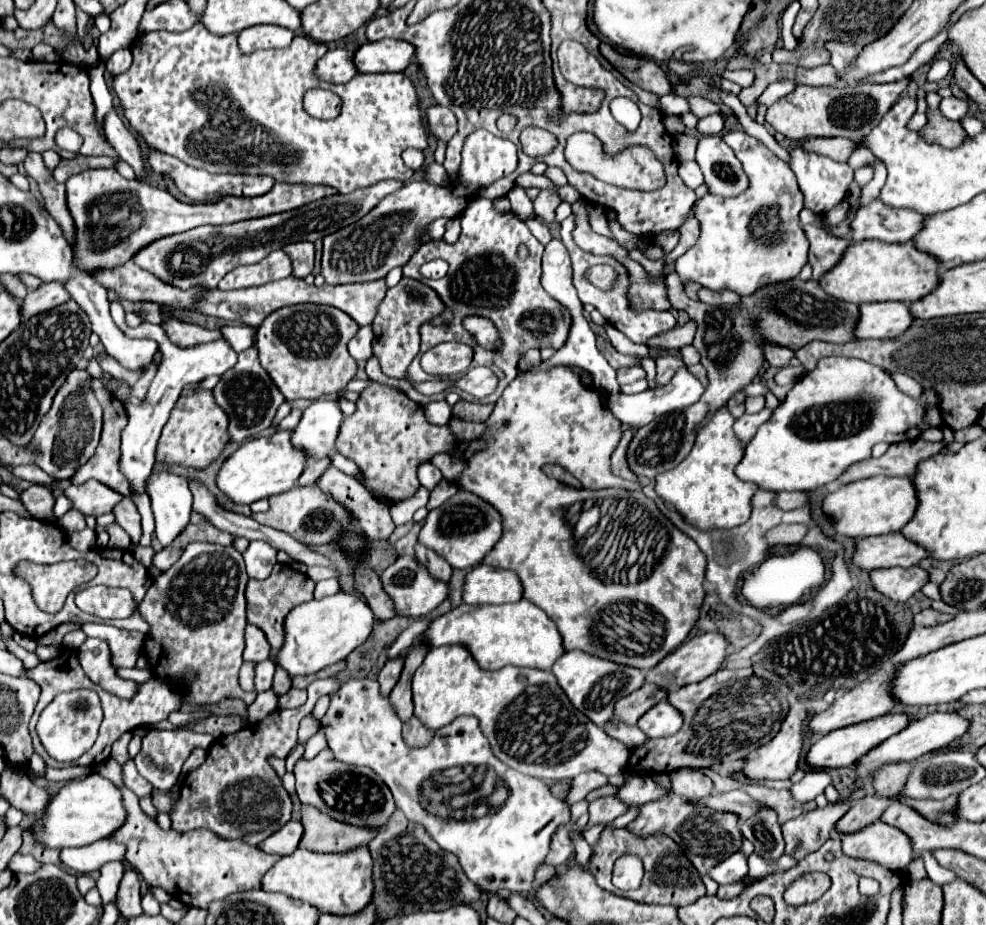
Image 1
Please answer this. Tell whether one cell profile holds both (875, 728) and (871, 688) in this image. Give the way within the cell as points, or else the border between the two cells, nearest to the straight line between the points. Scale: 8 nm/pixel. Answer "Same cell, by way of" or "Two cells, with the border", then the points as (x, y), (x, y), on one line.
Two cells, with the border (817, 739), (836, 729), (856, 725), (856, 723), (863, 723), (864, 721), (869, 721), (892, 712)

